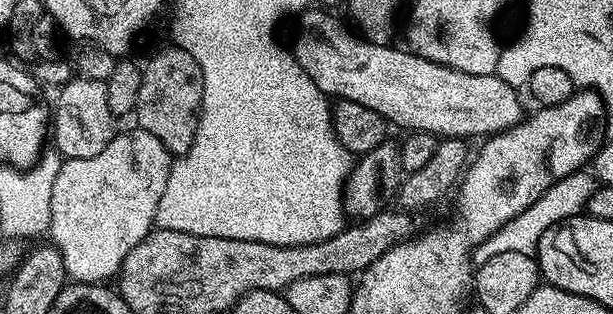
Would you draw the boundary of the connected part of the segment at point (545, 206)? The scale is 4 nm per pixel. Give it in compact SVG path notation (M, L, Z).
M581 170L576 174L564 177L556 185L550 186L528 209L518 214L512 221L506 222L497 233L490 235L480 246L475 247L471 251L471 264L477 268L489 258L496 257L497 253L516 252L535 256L544 233L552 227L557 227L559 223L583 214L588 201L594 196L597 188L597 179L591 172Z

